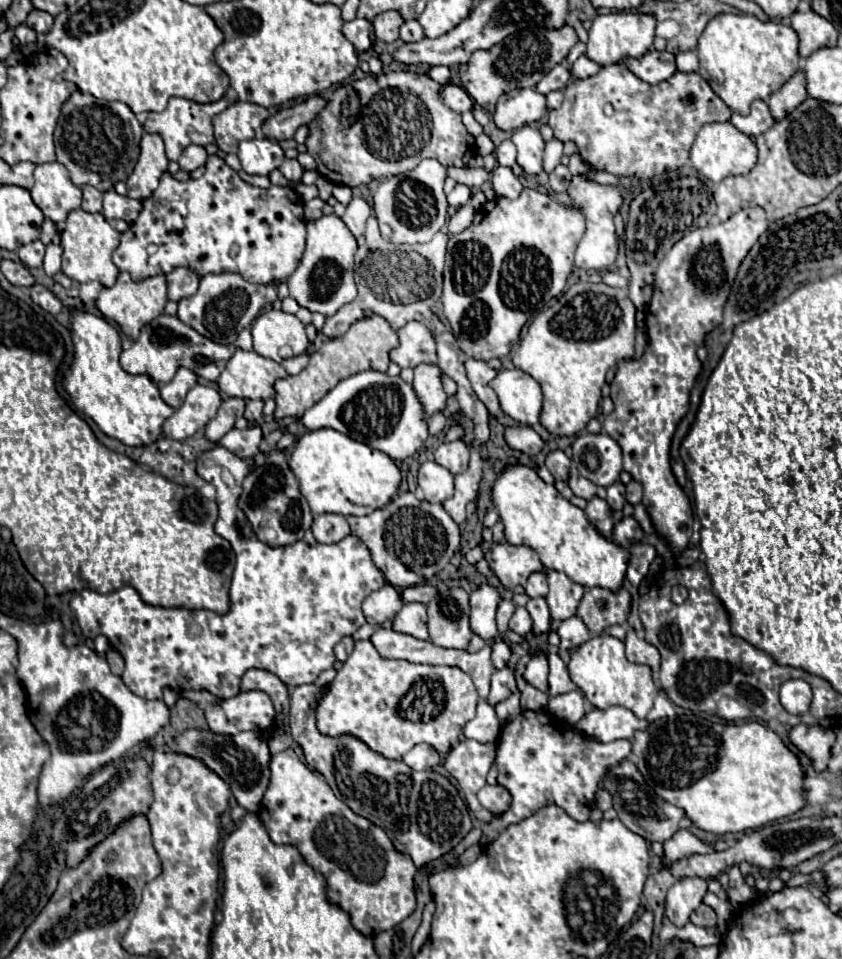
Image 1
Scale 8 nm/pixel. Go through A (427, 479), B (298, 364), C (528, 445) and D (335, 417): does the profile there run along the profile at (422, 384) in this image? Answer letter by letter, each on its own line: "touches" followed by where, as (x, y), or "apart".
A: apart
B: apart
C: apart
D: touches (420, 403)

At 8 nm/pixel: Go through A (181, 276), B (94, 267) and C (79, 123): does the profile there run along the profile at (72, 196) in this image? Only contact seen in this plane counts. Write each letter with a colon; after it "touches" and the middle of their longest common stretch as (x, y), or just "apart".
A: apart
B: touches (70, 211)
C: touches (68, 173)

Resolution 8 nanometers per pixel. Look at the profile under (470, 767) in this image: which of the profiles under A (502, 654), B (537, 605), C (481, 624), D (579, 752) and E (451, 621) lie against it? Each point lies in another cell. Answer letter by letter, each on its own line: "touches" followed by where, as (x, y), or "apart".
A: apart
B: apart
C: apart
D: touches (495, 753)
E: apart

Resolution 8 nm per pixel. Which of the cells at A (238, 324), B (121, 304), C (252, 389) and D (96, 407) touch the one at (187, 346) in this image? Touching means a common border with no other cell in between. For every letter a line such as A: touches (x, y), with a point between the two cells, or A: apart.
A: touches (200, 333)
B: touches (145, 325)
C: touches (225, 365)
D: touches (133, 373)

